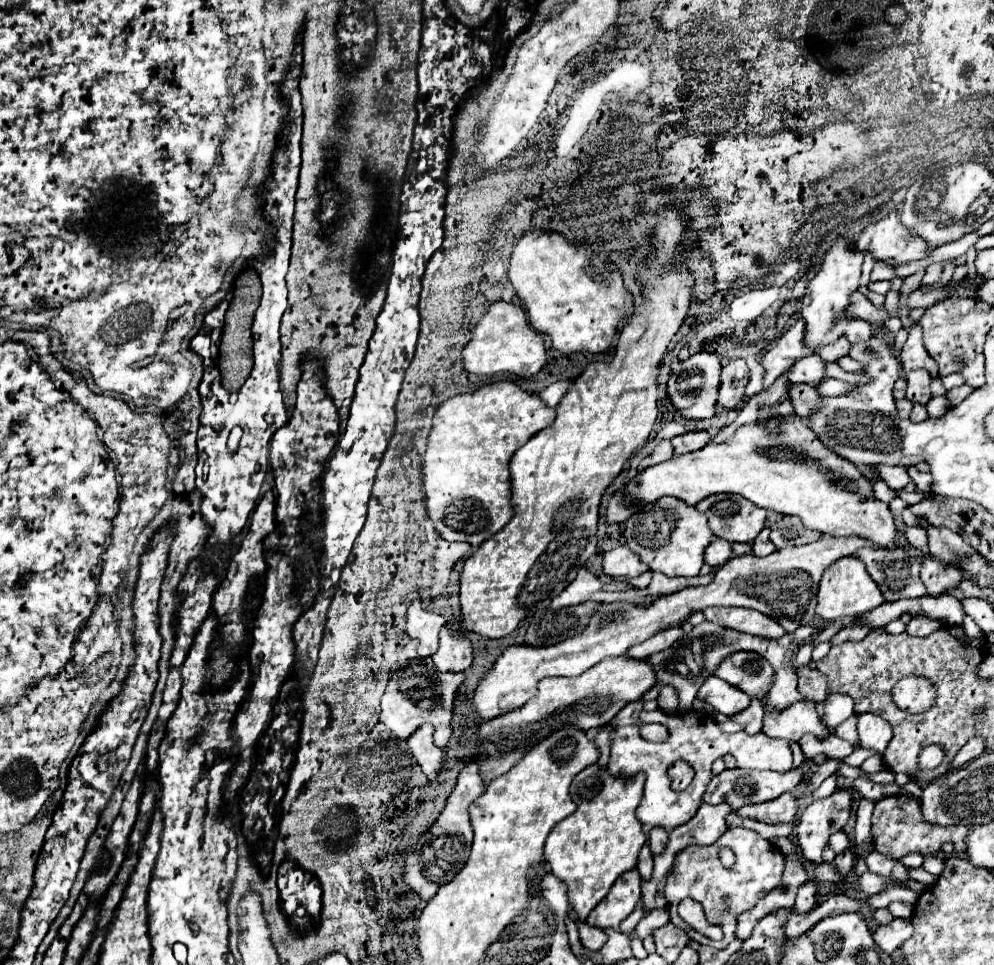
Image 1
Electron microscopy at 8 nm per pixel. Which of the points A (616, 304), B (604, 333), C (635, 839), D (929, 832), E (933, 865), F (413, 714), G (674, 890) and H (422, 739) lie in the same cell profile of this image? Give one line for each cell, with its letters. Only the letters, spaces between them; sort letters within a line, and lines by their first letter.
A B
C
D
E
F
G
H

